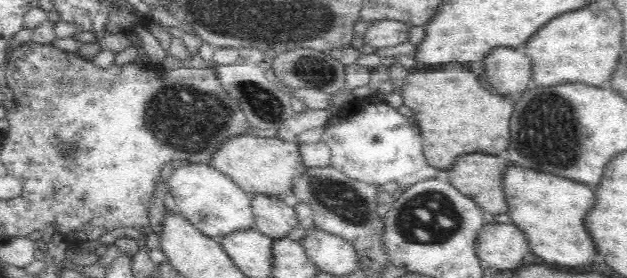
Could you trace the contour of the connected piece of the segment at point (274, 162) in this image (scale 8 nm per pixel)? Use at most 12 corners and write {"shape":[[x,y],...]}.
{"shape":[[232,138],[209,165],[249,194],[292,191],[296,139]]}

